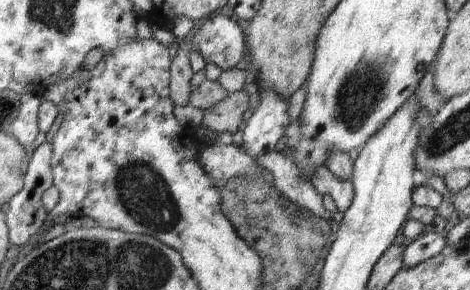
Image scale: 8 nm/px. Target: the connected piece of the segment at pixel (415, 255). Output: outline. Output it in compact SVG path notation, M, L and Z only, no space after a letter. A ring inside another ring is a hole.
M422 233L418 239L407 242L403 251L403 269L416 267L427 259L441 254L445 248L446 238L438 233Z

